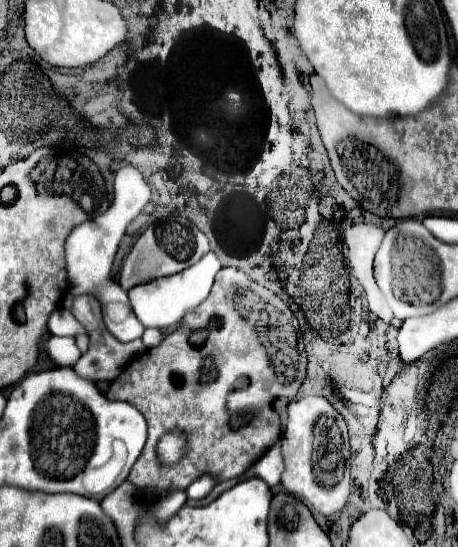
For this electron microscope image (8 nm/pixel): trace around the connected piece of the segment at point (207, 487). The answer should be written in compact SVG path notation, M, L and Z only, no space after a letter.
M201 475L201 477L197 477L187 489L185 489L185 493L187 493L187 497L189 499L203 499L203 497L207 497L209 493L211 493L211 489L215 487L215 477L213 475Z

